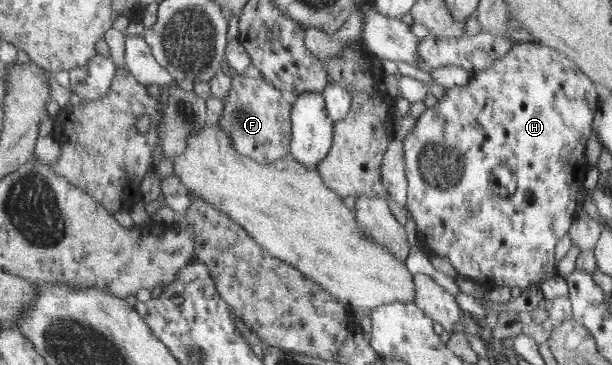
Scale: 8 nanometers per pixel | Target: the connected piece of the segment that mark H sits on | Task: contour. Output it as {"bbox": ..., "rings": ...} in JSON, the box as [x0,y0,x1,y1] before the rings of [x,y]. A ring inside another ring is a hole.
{"bbox":[404,41,596,290],"rings":[[[536,41],[518,42],[507,53],[496,59],[488,68],[472,75],[466,86],[447,88],[446,95],[438,104],[428,108],[417,119],[417,125],[404,142],[404,159],[408,178],[408,201],[406,207],[412,211],[420,239],[427,251],[434,251],[443,258],[447,258],[457,273],[471,278],[484,287],[509,287],[526,290],[528,285],[543,283],[546,279],[556,275],[554,271],[554,245],[556,241],[567,233],[572,215],[582,201],[582,181],[585,181],[586,159],[584,159],[584,143],[591,134],[590,123],[596,115],[596,93],[589,76],[578,69],[577,64],[561,52],[538,44]],[[494,167],[506,167],[514,179],[514,191],[506,198],[500,198],[494,193],[490,185],[490,173]]]}

